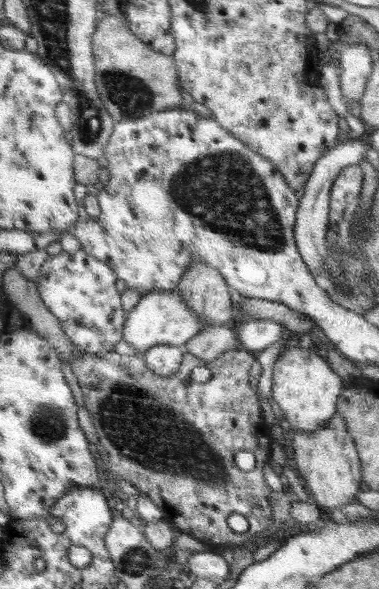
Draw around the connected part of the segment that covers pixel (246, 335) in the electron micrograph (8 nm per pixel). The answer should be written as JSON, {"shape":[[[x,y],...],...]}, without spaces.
{"shape":[[[270,319],[250,320],[237,327],[237,334],[243,349],[251,353],[261,352],[281,338],[284,328],[284,325]]]}

